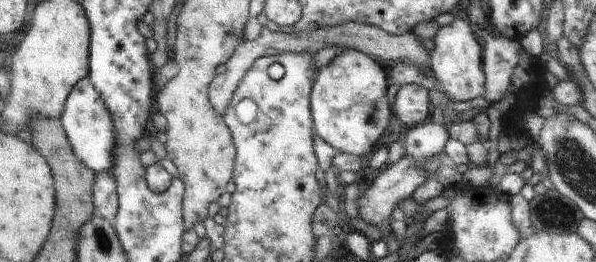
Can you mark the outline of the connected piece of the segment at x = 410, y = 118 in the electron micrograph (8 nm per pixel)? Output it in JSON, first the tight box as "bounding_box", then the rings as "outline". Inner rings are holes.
{"bounding_box":[393,82,433,127],"outline":[[[416,82],[400,86],[393,105],[395,114],[408,127],[429,120],[433,107],[429,102],[428,90]]]}

